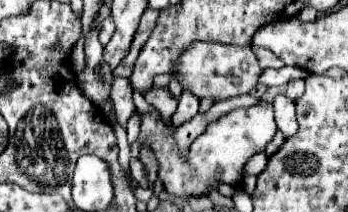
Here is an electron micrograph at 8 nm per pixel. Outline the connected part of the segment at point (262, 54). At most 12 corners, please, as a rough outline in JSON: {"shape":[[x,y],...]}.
{"shape":[[256,47],[258,63],[262,69],[284,67],[272,51]]}

